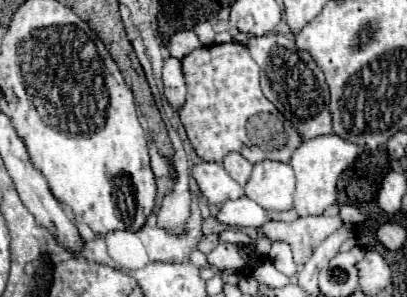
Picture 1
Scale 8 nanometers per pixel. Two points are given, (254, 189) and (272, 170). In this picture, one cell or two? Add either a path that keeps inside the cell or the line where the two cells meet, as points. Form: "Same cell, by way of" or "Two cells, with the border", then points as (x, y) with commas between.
Same cell, by way of (259, 189)

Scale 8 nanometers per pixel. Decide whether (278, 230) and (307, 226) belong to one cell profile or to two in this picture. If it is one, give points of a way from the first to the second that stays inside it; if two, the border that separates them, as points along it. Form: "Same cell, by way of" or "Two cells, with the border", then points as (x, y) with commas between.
Same cell, by way of (293, 228)

